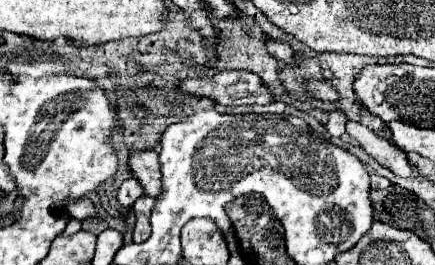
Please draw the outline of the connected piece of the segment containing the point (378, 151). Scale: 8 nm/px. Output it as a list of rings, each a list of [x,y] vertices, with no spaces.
[[[354,121],[346,123],[346,131],[354,139],[360,141],[360,147],[370,157],[374,157],[382,167],[390,169],[394,175],[398,175],[398,177],[418,177],[408,155],[400,147],[396,147],[394,143],[388,143],[388,139],[382,139],[380,135],[376,135],[368,127],[364,127],[362,123],[354,123]]]

